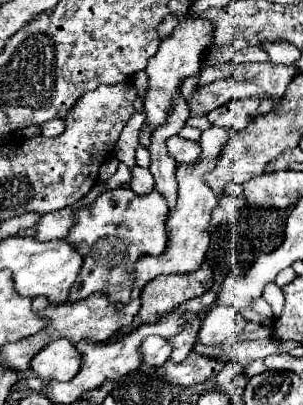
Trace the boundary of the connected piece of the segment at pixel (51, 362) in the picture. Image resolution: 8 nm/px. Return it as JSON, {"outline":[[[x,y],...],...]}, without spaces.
{"outline":[[[67,339],[51,341],[31,361],[31,371],[43,381],[71,381],[79,373],[79,367],[81,353]]]}

